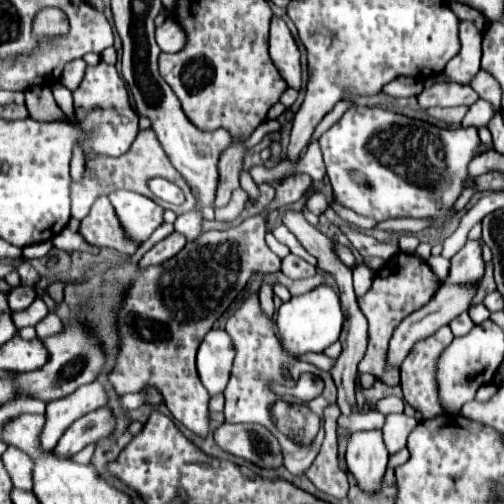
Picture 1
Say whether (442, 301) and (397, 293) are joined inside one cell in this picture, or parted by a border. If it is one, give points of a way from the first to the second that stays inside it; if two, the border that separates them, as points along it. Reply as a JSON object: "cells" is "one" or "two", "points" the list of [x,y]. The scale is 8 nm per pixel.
{"cells":"two","points":[[399,367],[391,366],[388,359],[389,342],[394,331],[410,313],[421,309],[426,303],[429,303],[441,284]]}

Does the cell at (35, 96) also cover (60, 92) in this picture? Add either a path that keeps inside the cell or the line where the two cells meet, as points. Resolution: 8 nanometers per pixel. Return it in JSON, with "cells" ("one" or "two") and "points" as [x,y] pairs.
{"cells":"two","points":[[52,87],[54,99],[56,100],[56,103],[62,108],[62,111],[65,113],[65,115],[68,116],[68,120]]}

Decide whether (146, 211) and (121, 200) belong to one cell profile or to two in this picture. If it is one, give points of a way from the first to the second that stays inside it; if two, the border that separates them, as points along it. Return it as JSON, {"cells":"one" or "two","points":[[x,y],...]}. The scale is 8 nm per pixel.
{"cells":"one","points":[[125,198]]}

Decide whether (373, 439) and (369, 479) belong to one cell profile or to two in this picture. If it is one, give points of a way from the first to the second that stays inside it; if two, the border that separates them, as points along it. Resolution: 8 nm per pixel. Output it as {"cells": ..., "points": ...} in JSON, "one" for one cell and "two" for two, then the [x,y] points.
{"cells":"one","points":[[364,473]]}

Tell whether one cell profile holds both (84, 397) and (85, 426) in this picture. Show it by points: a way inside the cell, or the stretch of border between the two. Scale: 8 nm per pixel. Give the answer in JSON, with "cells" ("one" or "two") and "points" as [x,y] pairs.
{"cells":"two","points":[[53,450],[58,444],[60,437],[62,437],[70,425],[73,425],[80,417],[98,410],[100,407],[107,406]]}

